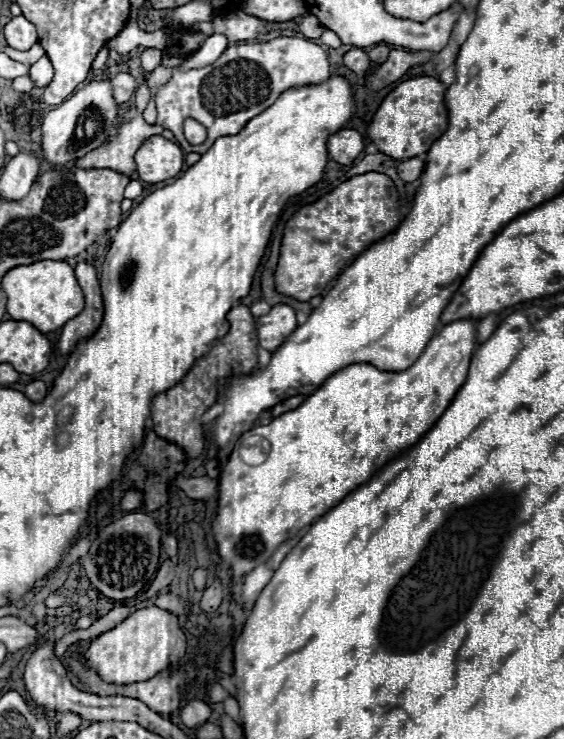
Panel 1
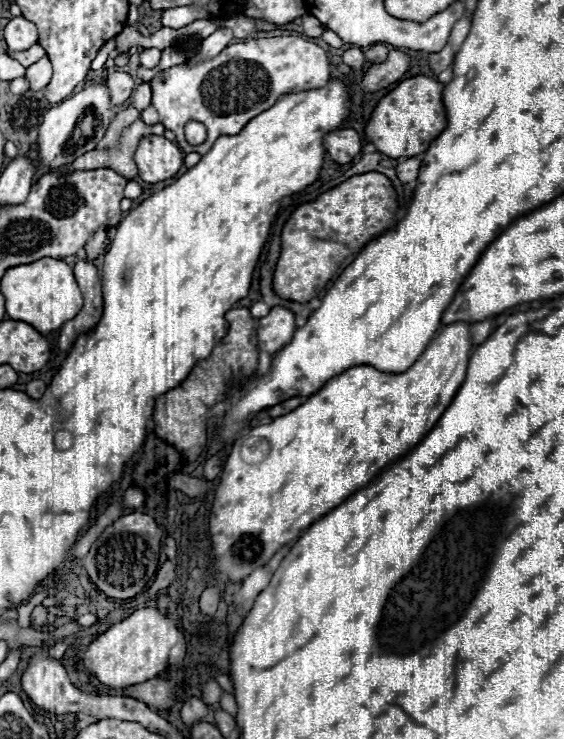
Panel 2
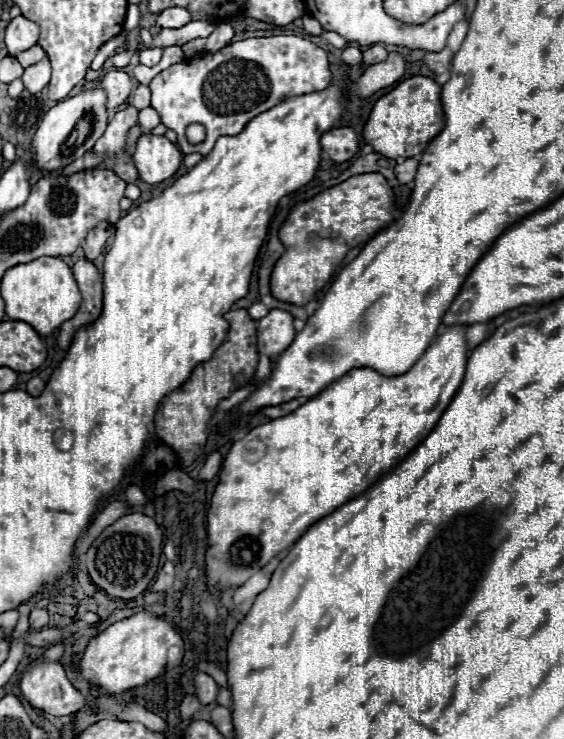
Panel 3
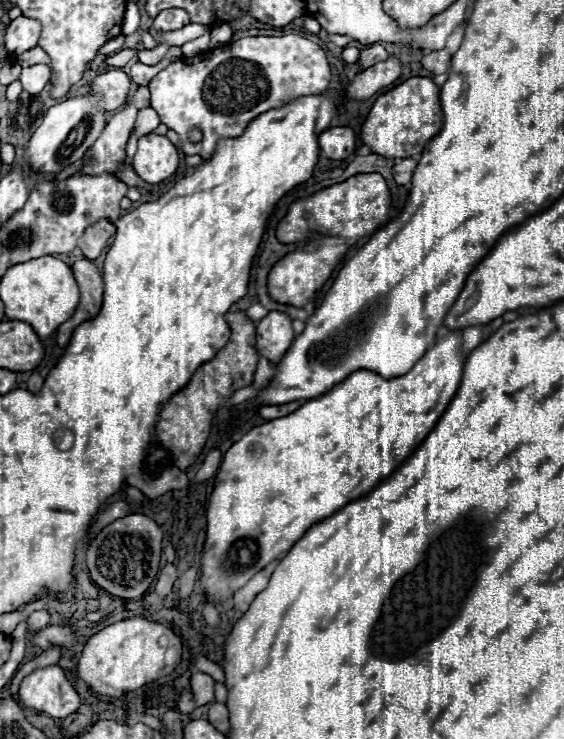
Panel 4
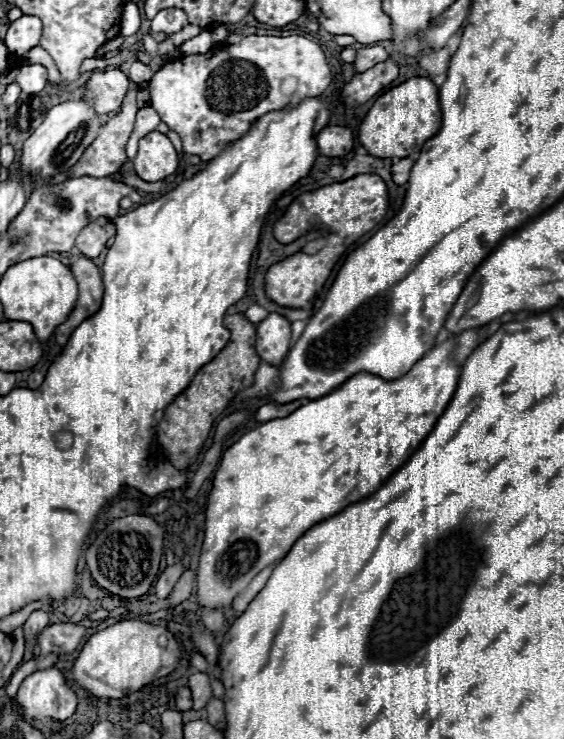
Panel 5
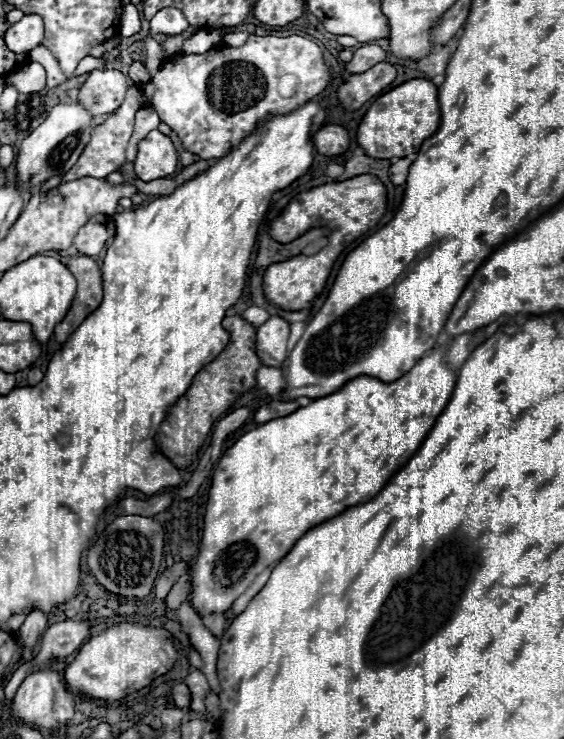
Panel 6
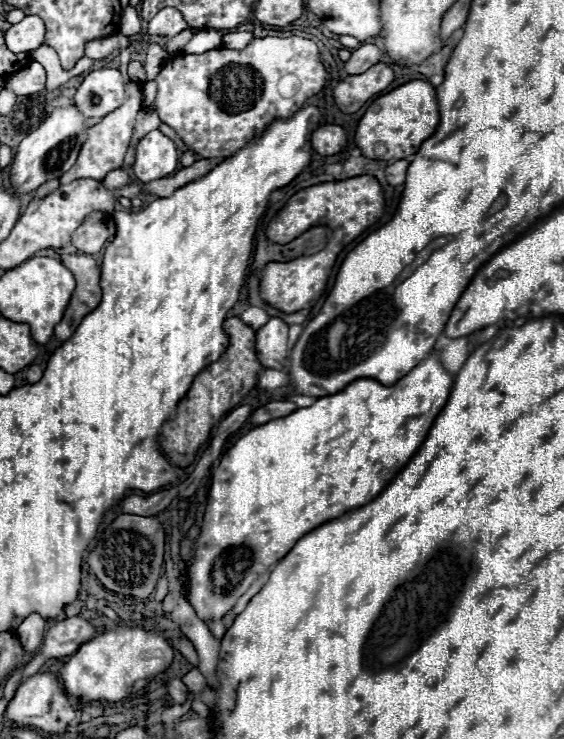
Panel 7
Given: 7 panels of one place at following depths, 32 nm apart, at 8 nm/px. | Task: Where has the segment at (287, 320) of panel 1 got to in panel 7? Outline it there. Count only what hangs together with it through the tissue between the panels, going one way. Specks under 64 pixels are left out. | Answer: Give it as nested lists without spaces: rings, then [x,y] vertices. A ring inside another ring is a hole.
[[[270,318],[256,332],[256,352],[264,368],[284,370],[288,360],[288,324],[280,318]]]

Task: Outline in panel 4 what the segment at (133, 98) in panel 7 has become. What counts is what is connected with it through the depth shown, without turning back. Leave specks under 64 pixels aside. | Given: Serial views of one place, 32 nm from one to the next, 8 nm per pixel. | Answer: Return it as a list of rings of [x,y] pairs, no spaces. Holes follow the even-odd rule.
[[[128,96],[126,100],[126,108],[116,112],[102,136],[94,142],[94,146],[86,152],[86,156],[92,156],[92,164],[90,166],[82,166],[78,170],[78,174],[102,174],[102,172],[116,172],[116,166],[118,162],[122,162],[126,158],[126,142],[128,142],[128,136],[134,128],[134,122],[136,122],[136,114],[138,114],[138,108],[132,104],[132,96]]]

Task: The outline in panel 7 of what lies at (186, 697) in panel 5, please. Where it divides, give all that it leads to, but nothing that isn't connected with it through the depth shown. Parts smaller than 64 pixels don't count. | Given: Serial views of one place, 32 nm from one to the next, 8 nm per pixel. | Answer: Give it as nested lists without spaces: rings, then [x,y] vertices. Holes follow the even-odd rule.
[[[176,678],[168,680],[168,692],[170,692],[170,696],[172,696],[172,700],[174,700],[176,704],[184,704],[184,702],[186,702],[188,688],[186,688],[180,680],[176,680]]]

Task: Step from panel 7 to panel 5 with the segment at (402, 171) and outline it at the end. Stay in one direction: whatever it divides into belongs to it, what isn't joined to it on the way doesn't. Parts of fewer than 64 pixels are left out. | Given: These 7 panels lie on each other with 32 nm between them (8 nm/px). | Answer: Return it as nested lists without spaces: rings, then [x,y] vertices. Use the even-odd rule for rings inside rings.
[[[410,156],[410,158],[404,158],[404,160],[400,160],[398,164],[394,164],[394,166],[392,166],[392,180],[394,180],[396,184],[406,184],[406,182],[410,180],[410,172],[412,172],[414,162],[416,162],[416,160]]]

